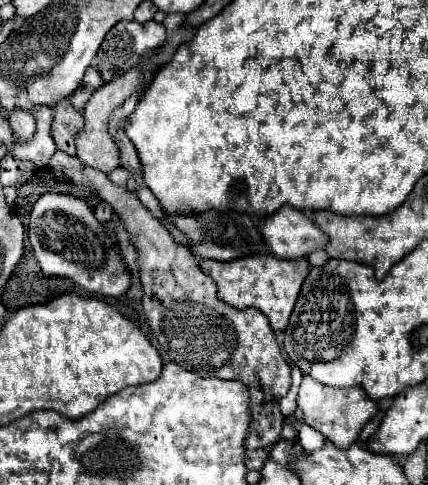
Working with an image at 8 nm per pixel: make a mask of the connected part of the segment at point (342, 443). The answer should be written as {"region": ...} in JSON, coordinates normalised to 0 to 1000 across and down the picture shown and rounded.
{"region":[[[708,775],[699,812],[694,812],[694,841],[708,849],[713,874],[745,887],[759,907],[778,911],[787,924],[815,924],[834,911],[843,882],[881,854],[881,833],[857,821],[853,804],[843,800],[769,800],[731,784],[727,775]]]}

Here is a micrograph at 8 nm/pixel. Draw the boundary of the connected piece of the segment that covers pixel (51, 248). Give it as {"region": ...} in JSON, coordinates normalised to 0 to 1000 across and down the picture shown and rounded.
{"region":[[[100,400],[72,437],[68,495],[105,569],[166,573],[203,602],[231,610],[273,614],[301,598],[306,569],[287,557],[273,503],[245,482],[245,470],[227,458],[217,433],[175,404]]]}

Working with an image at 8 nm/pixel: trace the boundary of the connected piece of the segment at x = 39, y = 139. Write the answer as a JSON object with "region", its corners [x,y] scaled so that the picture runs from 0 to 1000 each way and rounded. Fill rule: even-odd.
{"region":[[[82,223],[77,239],[86,247],[86,276],[72,293],[49,297],[49,305],[30,309],[30,322],[49,330],[72,330],[82,342],[100,346],[114,338],[119,322],[129,318],[133,301],[119,285],[119,247],[124,247],[124,223]]]}

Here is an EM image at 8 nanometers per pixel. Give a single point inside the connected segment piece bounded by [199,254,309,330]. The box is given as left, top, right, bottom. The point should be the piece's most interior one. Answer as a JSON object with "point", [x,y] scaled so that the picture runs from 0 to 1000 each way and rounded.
{"point":[633,590]}

